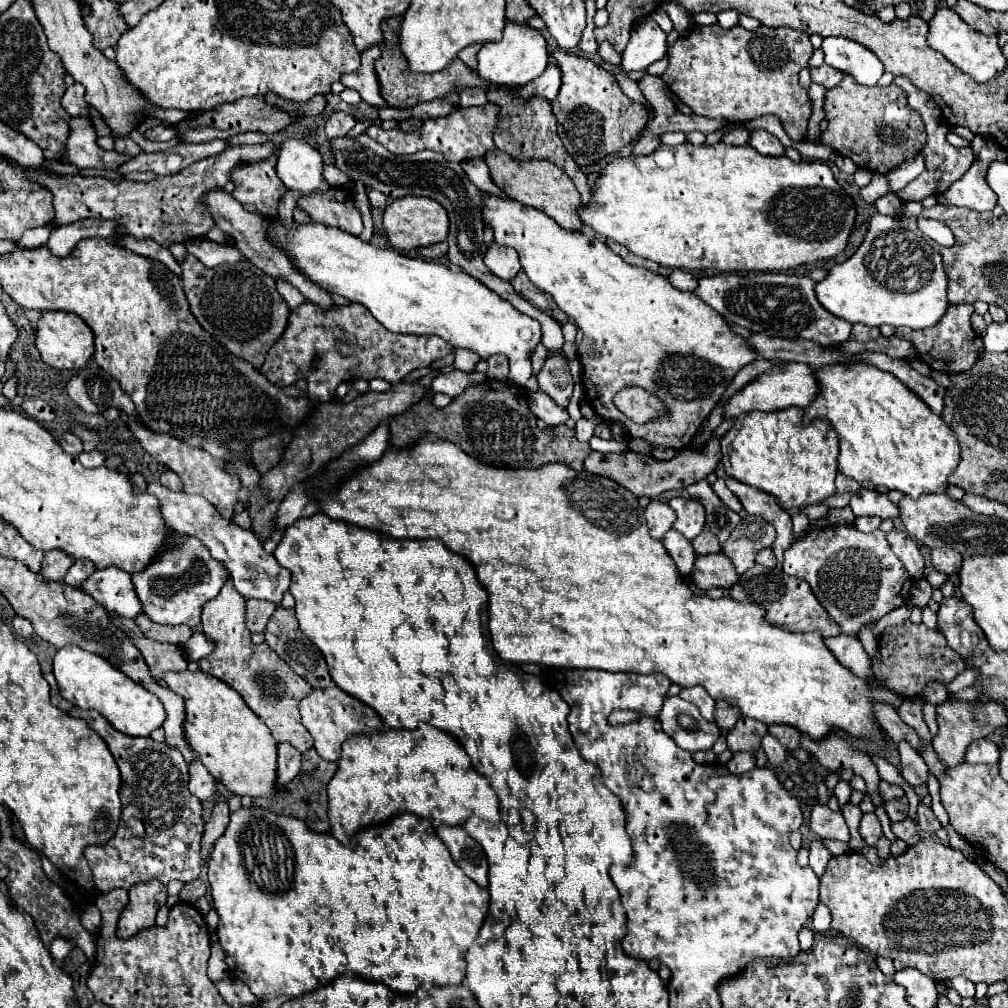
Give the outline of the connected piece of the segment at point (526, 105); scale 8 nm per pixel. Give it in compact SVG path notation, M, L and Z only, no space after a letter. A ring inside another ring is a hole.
M490 85L488 89L488 101L500 105L500 121L494 133L494 143L498 149L502 149L504 153L512 155L518 161L524 159L546 159L556 163L560 169L564 169L568 173L568 177L572 177L572 181L576 183L582 201L588 203L590 201L590 185L586 183L586 175L580 171L580 167L576 165L576 161L568 155L568 151L564 149L558 133L556 133L556 119L552 115L552 107L546 99L542 97L532 97L532 99L520 99L508 93L510 87L494 87Z

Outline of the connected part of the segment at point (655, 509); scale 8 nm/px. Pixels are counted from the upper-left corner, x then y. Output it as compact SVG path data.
M650 501L644 515L648 521L650 535L654 539L662 539L664 533L672 529L672 523L676 521L676 513L666 503L660 503L660 501Z

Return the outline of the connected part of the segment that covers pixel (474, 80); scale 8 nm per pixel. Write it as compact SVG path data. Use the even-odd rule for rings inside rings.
M386 19L382 23L382 37L384 37L382 47L384 49L382 49L382 57L374 63L374 69L376 69L376 75L378 75L378 81L380 81L380 93L382 93L384 101L388 103L388 107L414 107L416 103L424 103L424 101L432 101L436 97L444 97L454 87L458 91L462 91L466 87L488 87L488 81L480 79L460 59L454 59L448 65L448 69L442 69L442 71L436 71L436 73L426 73L426 75L412 73L406 65L406 59L400 53L400 47L398 47L398 29L400 29L400 21L388 21Z

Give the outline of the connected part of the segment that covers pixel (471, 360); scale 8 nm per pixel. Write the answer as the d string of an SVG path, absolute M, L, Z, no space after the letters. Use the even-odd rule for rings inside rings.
M454 349L454 365L465 372L473 371L474 365L480 361L480 357L468 349Z

